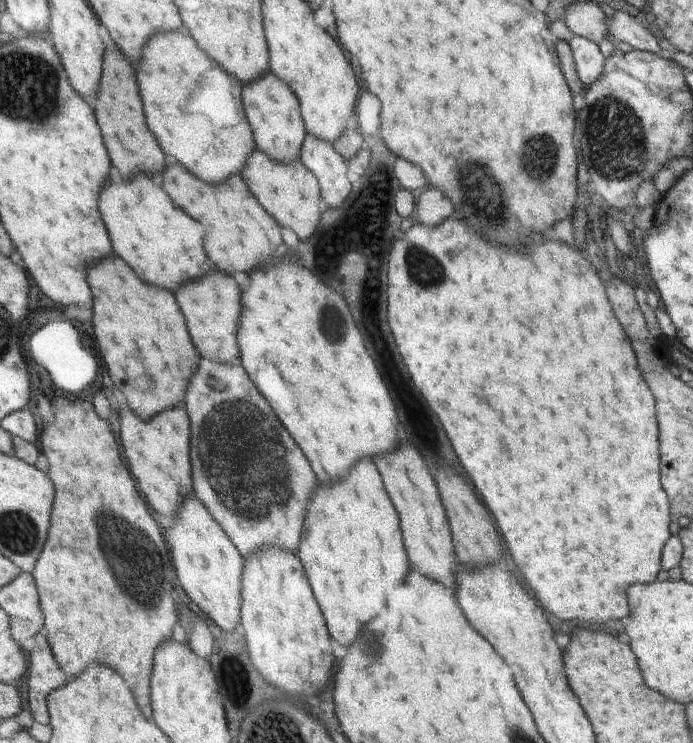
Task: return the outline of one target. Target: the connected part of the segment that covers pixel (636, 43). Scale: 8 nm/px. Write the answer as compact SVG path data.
M616 11L613 18L609 19L609 38L615 43L622 41L630 44L632 48L646 51L661 56L661 48L649 29L644 28L636 19L627 12Z

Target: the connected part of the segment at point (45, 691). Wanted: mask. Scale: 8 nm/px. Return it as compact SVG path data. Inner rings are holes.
M38 634L35 638L35 647L29 654L30 669L30 700L33 706L35 719L42 724L50 725L52 716L49 709L49 696L60 686L68 684L66 670L58 664L49 637ZM60 670L60 672L56 672Z

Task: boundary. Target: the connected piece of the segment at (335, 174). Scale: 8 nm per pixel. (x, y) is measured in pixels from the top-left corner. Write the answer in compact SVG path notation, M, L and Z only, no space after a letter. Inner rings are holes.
M307 132L300 152L300 161L318 177L322 200L325 200L330 208L336 208L346 200L352 184L346 178L346 162L331 142Z

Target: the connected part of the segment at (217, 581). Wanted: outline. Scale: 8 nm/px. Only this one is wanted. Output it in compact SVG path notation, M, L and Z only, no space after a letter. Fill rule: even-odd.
M196 493L185 500L177 519L166 521L166 540L173 552L174 568L184 592L222 632L236 629L241 620L241 578L243 557L228 533L218 524Z

